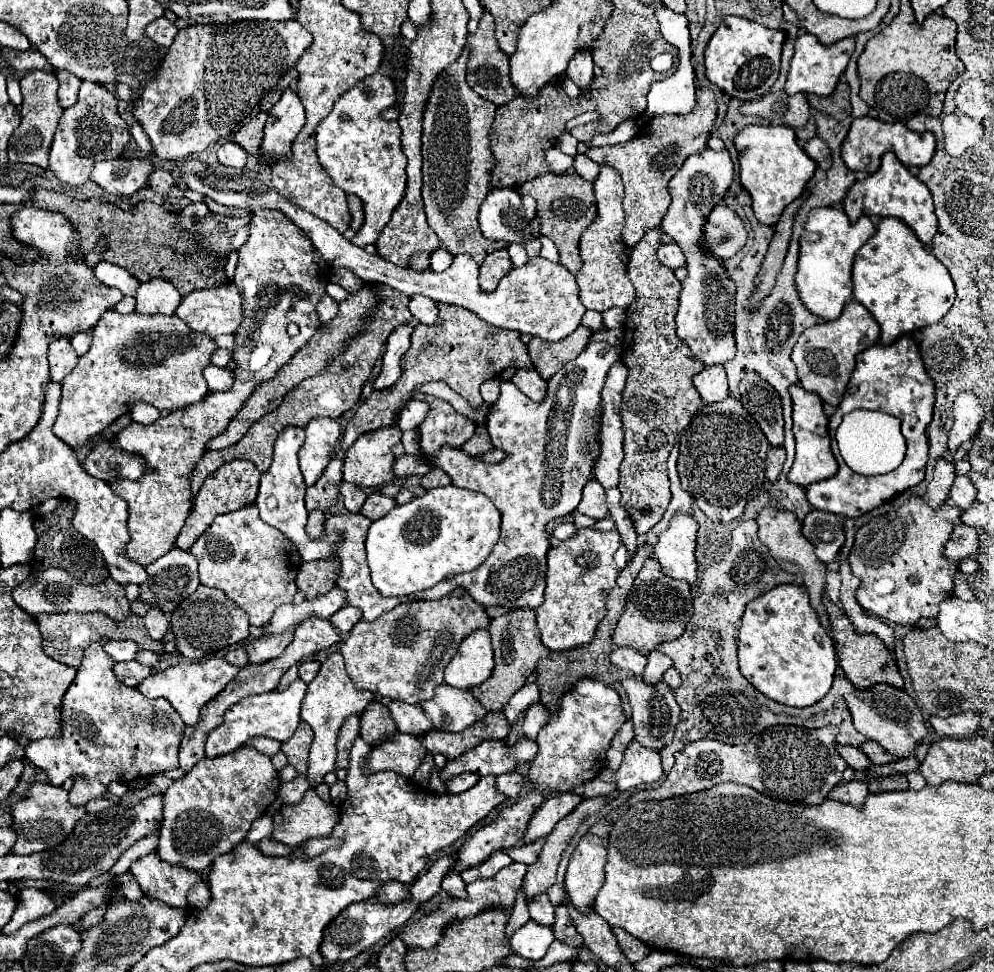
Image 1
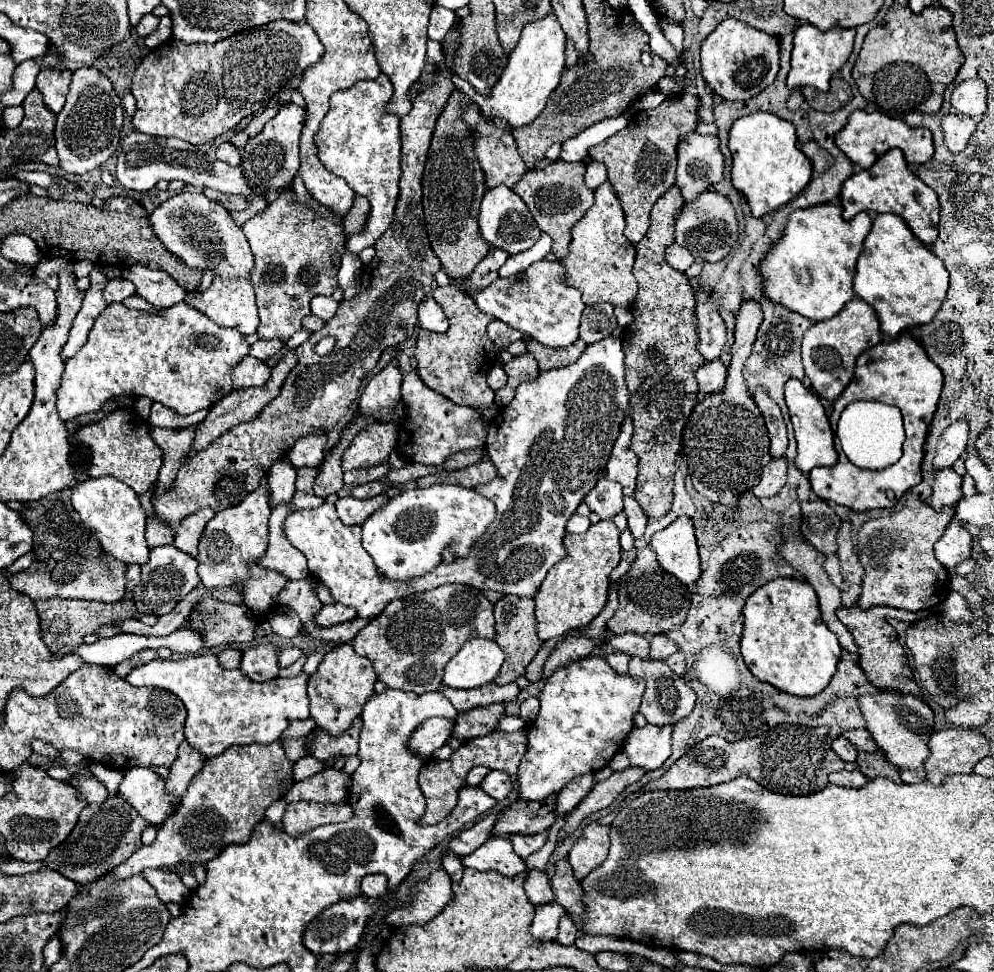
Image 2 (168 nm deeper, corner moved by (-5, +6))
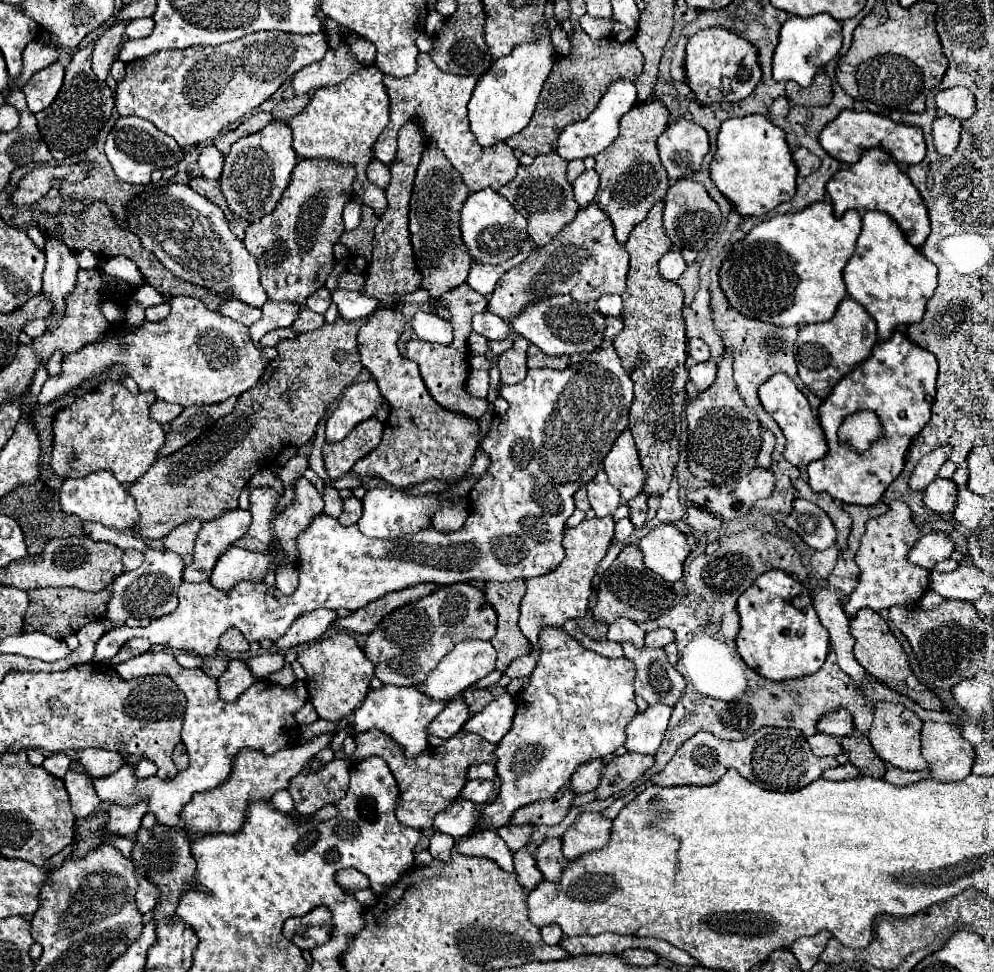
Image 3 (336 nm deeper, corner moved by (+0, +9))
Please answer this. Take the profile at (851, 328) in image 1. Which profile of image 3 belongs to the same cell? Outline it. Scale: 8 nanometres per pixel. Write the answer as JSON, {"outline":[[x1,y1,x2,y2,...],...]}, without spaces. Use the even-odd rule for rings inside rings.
{"outline":[[844,298,832,320,822,324,808,324,800,328,798,340,796,340,798,374,806,384,806,388,824,400,832,392,836,382,844,374,848,374,852,366,858,364,858,360,864,360,870,356,876,340,878,340,876,322,866,312,866,308,852,298]]}

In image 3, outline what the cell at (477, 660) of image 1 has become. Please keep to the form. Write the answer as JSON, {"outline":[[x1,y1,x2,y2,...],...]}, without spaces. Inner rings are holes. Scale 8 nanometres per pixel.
{"outline":[[462,640,440,660,434,672,428,674,428,680,418,688,434,700,452,700,454,696,476,684,480,678,488,676,492,670,496,670,496,650,492,648,492,644,484,640]]}

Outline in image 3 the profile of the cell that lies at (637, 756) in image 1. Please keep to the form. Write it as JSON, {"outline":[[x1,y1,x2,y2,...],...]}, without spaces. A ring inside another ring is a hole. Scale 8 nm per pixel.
{"outline":[[654,704,648,706,646,712,638,714,626,726,626,744,624,744,626,750,654,756,666,734,670,712,672,712,670,706]]}

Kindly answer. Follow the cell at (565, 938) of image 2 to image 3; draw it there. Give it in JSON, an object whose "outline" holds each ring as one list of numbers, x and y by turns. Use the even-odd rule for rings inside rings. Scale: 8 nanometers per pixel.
{"outline":[[550,924,550,926,540,928,540,934,542,934,546,944,558,944,560,938,562,938,562,930,560,930,558,924]]}

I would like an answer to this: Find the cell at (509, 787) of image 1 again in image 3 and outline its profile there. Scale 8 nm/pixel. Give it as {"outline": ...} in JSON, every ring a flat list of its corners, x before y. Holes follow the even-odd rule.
{"outline":[[468,780,464,790,460,792,462,798,472,800,476,804,482,804,490,798,490,794,494,792,494,782,492,780]]}

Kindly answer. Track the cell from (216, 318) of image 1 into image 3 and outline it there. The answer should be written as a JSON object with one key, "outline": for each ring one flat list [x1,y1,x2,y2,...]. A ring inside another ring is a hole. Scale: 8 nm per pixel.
{"outline":[[232,296,224,298,224,302,220,304,218,312,228,316,228,318,232,318,232,320,238,320,238,322,242,322,246,326,252,326,254,322,258,322,262,318,262,310,260,308,252,308,252,306,244,304,242,300,236,300]]}

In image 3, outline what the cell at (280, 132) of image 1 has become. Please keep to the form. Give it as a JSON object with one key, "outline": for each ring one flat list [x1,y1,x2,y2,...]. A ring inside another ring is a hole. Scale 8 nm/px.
{"outline":[[274,118,262,130,240,138,224,160,224,172,220,176,222,192,234,214,246,222,260,220,274,210,284,188,288,186,290,172,296,166,296,152,292,148,292,130,282,118]]}

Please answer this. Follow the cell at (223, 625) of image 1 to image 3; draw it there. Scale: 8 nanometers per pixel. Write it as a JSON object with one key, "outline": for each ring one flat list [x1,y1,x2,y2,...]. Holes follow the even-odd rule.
{"outline":[[230,628,220,636,220,650,222,652,230,652,230,654,244,654,248,650,248,640,244,638,244,634,238,632,238,628]]}

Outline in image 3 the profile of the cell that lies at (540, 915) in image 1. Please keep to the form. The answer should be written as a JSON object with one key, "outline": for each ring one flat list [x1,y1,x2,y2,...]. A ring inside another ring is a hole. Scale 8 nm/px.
{"outline":[[522,848,520,852,514,852,514,866,518,874,518,884,526,890,534,890,544,880,542,872,536,866,536,860,528,854,526,848]]}

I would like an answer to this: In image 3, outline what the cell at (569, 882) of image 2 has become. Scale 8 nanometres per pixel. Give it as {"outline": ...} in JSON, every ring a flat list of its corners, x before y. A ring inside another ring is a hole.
{"outline":[[546,838,536,852,538,870,544,874,546,880,558,884,564,868,570,864,562,854,562,842,558,838]]}

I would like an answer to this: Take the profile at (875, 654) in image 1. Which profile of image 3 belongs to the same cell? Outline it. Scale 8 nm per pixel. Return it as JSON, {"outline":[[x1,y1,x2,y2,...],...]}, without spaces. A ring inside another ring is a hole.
{"outline":[[862,608,856,616,850,618,850,634,852,634,854,640,856,640,854,656,856,656,856,660,864,666,864,670,866,670,870,676,874,676,876,680,880,680,880,682,886,684,888,688,892,688,892,690,896,690,896,692,900,692,900,694,912,698,912,700,918,702,922,708,942,710,940,700,938,700,924,684,920,684,920,682,914,678,910,666,908,666,908,658,906,658,906,654,904,654,900,642,898,642,896,636,890,632,886,620,884,620,878,612,874,612,874,610,870,610,870,608]]}

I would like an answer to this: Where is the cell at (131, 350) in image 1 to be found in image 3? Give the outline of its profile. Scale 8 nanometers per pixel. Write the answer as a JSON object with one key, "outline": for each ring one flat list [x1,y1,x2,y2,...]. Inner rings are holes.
{"outline":[[190,296,172,298,170,314,160,322,144,320,140,326,126,322,112,324,106,338,96,344,70,352,62,360,62,372,48,376,38,404,46,406,52,400,78,390,86,380,98,378,108,368,122,364,128,376,138,384,140,392,154,392,156,400,194,406,218,404,230,396,240,396,250,390,268,364,248,336,248,326,208,310,200,300]]}

